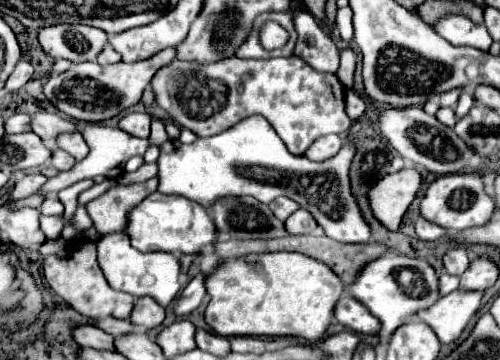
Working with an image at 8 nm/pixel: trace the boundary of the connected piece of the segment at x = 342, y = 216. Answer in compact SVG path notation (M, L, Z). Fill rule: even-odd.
M250 116L218 136L198 138L188 146L178 140L168 140L158 158L158 192L184 196L204 208L228 194L254 196L264 204L270 204L278 196L288 196L312 212L332 240L364 244L370 242L370 228L350 194L348 168L352 156L354 146L348 142L330 162L310 162L306 156L294 158L266 118Z

